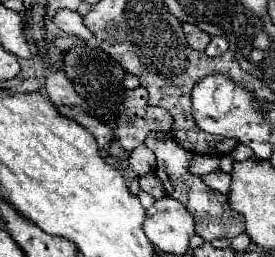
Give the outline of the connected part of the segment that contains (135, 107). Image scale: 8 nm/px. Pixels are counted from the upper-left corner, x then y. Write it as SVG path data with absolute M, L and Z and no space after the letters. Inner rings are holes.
M144 87L126 91L124 105L124 111L118 115L116 137L126 151L132 151L140 143L144 143L150 131L168 131L172 127L172 117L166 109L148 105Z

